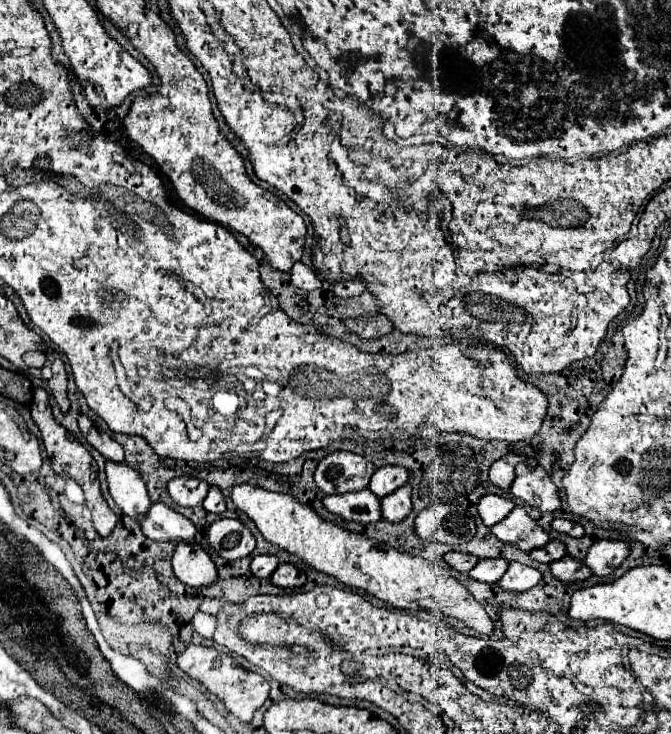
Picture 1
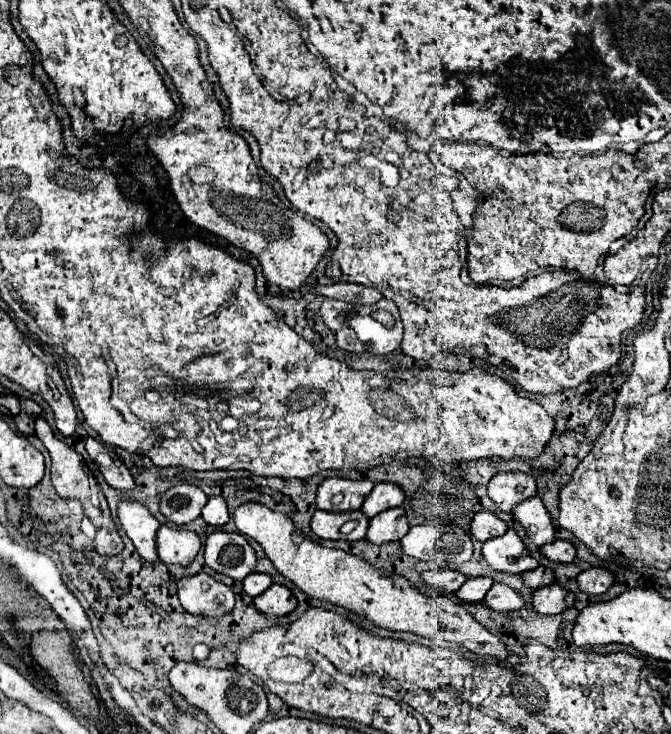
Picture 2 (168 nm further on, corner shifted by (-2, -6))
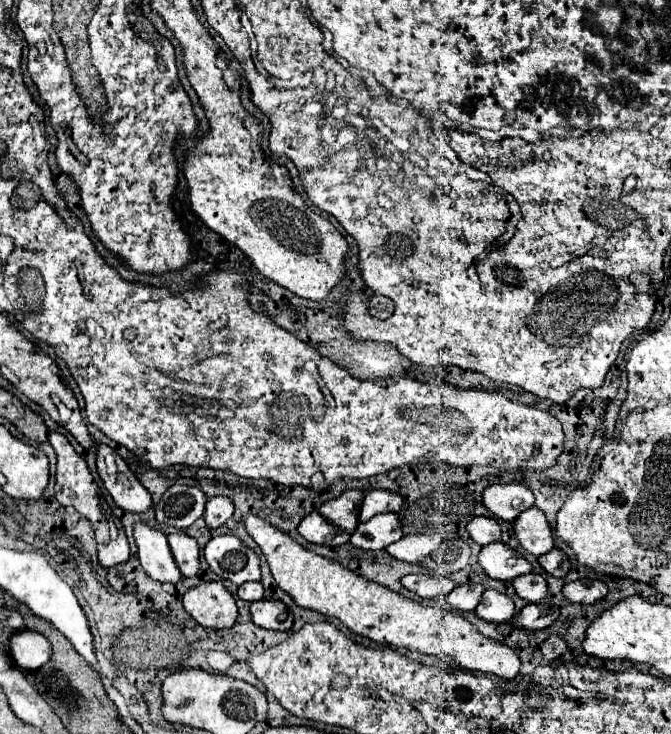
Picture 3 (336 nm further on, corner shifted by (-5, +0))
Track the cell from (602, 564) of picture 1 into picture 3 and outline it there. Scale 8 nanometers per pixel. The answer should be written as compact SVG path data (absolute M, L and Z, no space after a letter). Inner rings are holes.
M579 578L563 586L563 594L569 602L577 604L593 604L601 600L609 592L607 584L597 578Z

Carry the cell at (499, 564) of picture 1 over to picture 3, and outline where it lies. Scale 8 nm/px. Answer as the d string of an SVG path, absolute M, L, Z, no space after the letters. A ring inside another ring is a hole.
M463 584L463 586L455 586L451 590L451 594L445 596L445 602L451 604L455 610L471 612L479 604L479 598L481 598L483 592L485 592L485 586L483 584Z

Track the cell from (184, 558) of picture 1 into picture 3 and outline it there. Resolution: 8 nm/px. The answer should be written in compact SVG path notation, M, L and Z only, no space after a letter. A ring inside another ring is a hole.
M201 582L183 596L185 610L205 628L231 628L237 620L237 604L223 582Z

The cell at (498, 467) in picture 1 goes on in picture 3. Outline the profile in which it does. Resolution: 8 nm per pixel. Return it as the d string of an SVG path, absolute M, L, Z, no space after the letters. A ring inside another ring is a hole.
M525 482L491 484L483 490L483 504L501 520L515 520L523 510L531 508L535 496Z

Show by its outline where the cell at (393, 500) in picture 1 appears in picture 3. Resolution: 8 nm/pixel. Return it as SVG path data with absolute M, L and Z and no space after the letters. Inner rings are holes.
M377 514L375 518L361 522L351 534L351 544L363 550L383 550L403 536L399 514Z

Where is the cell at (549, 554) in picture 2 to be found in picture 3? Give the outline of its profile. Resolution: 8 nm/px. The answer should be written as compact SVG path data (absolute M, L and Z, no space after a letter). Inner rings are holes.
M553 548L547 554L539 556L537 560L545 568L545 572L549 572L553 576L565 576L571 570L571 562L561 548Z

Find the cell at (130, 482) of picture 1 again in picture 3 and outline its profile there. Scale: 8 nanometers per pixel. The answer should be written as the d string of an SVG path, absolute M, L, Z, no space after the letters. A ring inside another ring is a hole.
M137 522L133 526L133 536L139 548L141 566L153 580L159 580L159 582L181 580L179 568L175 566L173 554L167 544L167 536L161 530L145 522Z

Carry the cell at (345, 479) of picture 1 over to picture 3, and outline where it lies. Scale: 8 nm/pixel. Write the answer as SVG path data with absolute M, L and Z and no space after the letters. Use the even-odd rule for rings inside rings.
M343 490L339 498L327 500L321 508L319 514L323 514L329 522L333 522L337 528L345 532L353 532L355 526L359 524L359 506L363 502L365 492L363 490Z

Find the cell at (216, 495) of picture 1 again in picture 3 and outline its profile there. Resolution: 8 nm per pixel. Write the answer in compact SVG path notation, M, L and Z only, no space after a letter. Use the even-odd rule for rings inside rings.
M215 496L215 498L207 500L203 518L205 518L209 528L219 528L231 516L233 516L233 502L227 496Z

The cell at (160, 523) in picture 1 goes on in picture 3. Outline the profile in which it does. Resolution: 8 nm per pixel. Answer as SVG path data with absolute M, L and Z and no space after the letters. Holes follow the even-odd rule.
M175 532L167 536L173 558L181 570L183 576L195 576L199 570L199 546L193 536L187 536L185 532Z

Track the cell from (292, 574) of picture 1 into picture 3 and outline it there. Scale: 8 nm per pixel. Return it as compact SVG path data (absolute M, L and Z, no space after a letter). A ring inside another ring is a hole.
M263 598L259 602L251 602L251 618L257 626L271 630L291 630L293 626L293 614L277 598Z

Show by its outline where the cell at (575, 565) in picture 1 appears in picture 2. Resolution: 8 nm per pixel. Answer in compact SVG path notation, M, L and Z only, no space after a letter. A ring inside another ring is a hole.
M552 584L548 588L538 588L532 596L532 608L542 616L552 616L568 610L574 604L574 594L566 592L560 584Z

